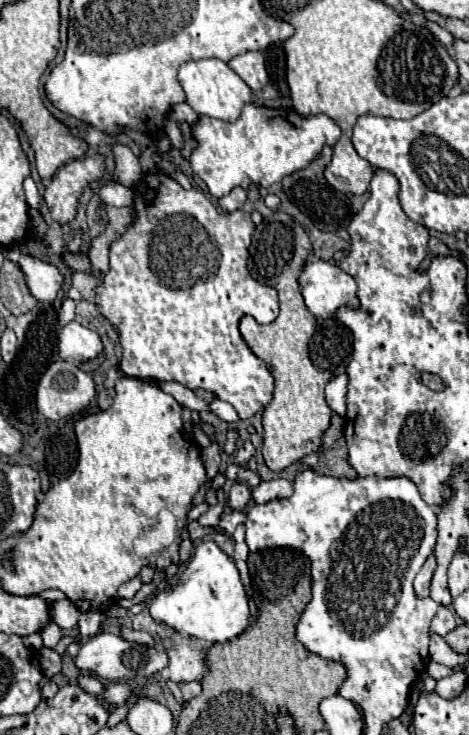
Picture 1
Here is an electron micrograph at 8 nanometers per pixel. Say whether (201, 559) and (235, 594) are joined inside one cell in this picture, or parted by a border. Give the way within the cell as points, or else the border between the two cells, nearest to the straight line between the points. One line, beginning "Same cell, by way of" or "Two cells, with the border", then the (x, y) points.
Same cell, by way of (231, 581)

